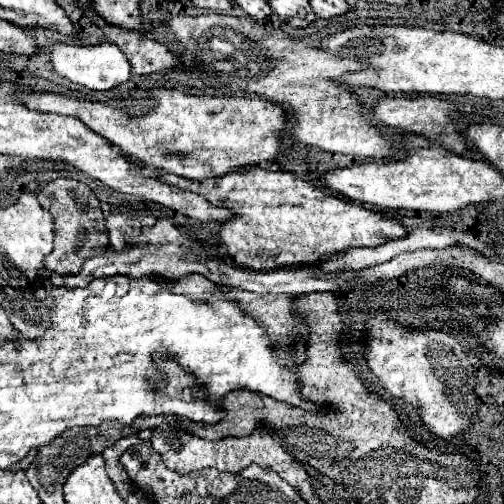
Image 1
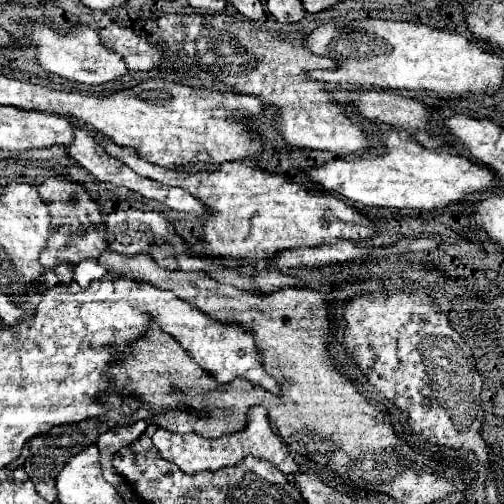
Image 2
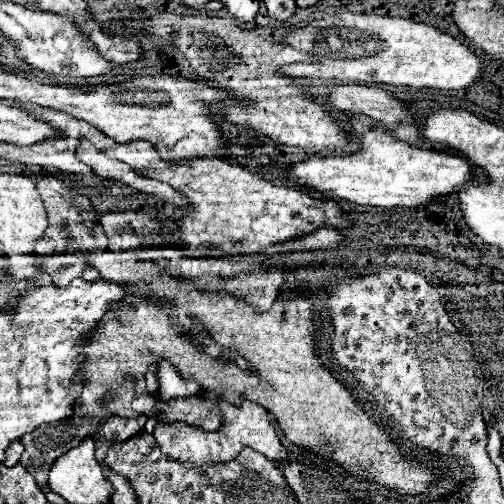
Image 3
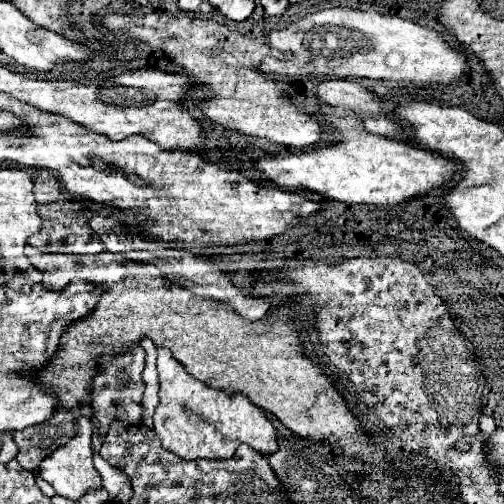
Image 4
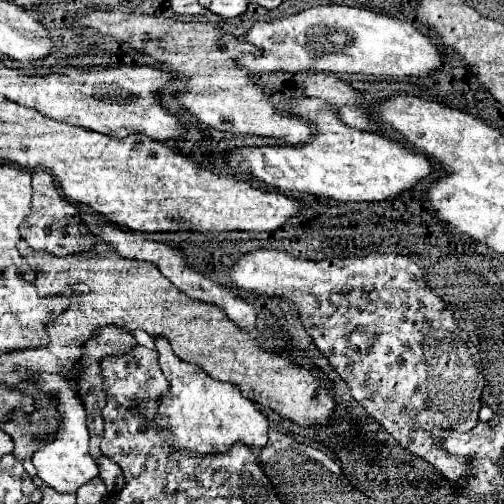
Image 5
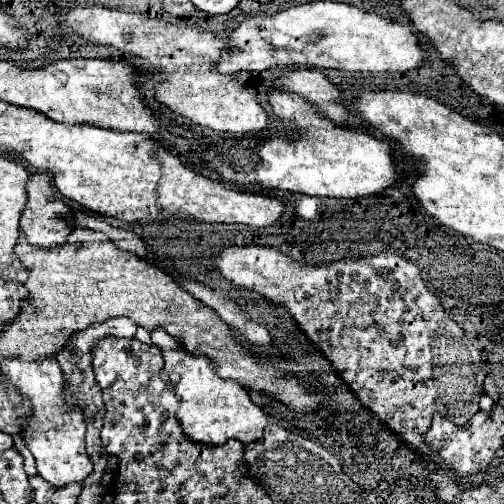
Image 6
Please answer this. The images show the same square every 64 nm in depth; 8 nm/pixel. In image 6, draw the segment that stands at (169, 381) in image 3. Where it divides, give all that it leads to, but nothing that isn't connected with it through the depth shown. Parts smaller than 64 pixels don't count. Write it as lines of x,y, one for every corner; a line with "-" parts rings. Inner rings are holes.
156,330
152,332
152,342
162,350
164,356
164,372
176,372
180,376
178,384
174,386
174,394
180,398
176,418
182,426
184,436
190,442
204,444
204,446
222,446
230,438
240,440
242,444
260,442
264,440
262,432
268,424
266,414
250,400
248,390
240,388
240,384
232,380
222,380
216,376
216,366
204,358
204,356
192,356
186,354
180,344
176,344
176,338
170,338
168,332

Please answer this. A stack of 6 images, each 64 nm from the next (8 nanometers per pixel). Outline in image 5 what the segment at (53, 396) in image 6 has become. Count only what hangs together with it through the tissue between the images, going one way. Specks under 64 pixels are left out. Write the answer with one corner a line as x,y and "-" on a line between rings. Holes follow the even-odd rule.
40,376
42,380
40,390
42,392
50,392
56,402
60,404
60,416
62,416
62,424
60,424
60,432
56,434
56,440
52,440
52,444
44,444
44,448
40,448
40,452
36,452
36,456
32,458
38,476
56,492
60,494
68,494
68,492
76,492
80,486
88,484
90,480
98,478
98,466
94,462
94,458
88,454
88,426
86,426
86,412
82,408
82,402
76,400
74,388
72,384
68,384
68,380
64,380
62,376

